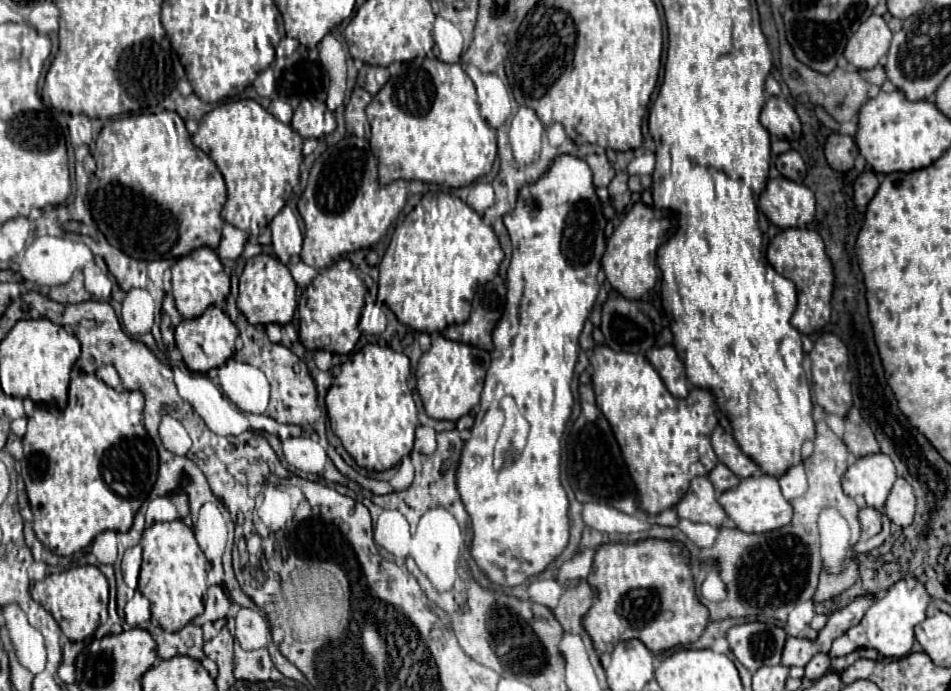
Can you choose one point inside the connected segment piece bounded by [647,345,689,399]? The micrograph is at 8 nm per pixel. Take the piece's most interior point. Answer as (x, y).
(664, 359)

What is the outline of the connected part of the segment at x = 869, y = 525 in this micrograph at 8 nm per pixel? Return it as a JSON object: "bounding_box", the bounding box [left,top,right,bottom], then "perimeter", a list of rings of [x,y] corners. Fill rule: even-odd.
{"bounding_box":[859,507,881,535],"perimeter":[[[863,507],[859,511],[859,523],[861,523],[861,529],[867,533],[867,535],[877,535],[881,531],[881,511],[879,509],[873,509],[873,507]]]}

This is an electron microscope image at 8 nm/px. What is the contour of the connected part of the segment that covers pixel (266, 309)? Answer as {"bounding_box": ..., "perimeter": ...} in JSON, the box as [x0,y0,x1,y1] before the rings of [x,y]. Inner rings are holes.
{"bounding_box":[237,253,297,325],"perimeter":[[[259,253],[245,263],[245,269],[239,277],[239,297],[237,307],[247,317],[251,325],[269,325],[279,323],[285,325],[291,321],[297,307],[297,285],[291,277],[287,265],[283,265],[277,257]]]}

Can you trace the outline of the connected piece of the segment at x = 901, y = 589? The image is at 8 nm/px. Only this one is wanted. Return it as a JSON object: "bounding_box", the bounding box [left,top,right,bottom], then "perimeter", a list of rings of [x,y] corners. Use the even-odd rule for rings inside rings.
{"bounding_box":[831,577,931,657],"perimeter":[[[905,577],[897,583],[893,583],[887,593],[877,599],[863,615],[861,623],[851,627],[849,631],[845,631],[839,639],[833,641],[831,647],[831,655],[833,657],[843,657],[847,653],[851,653],[855,647],[871,647],[875,651],[879,651],[883,657],[905,657],[911,653],[911,645],[915,641],[913,629],[915,625],[919,625],[927,615],[927,605],[929,605],[931,597],[925,591],[925,587],[913,579],[913,577]]]}

